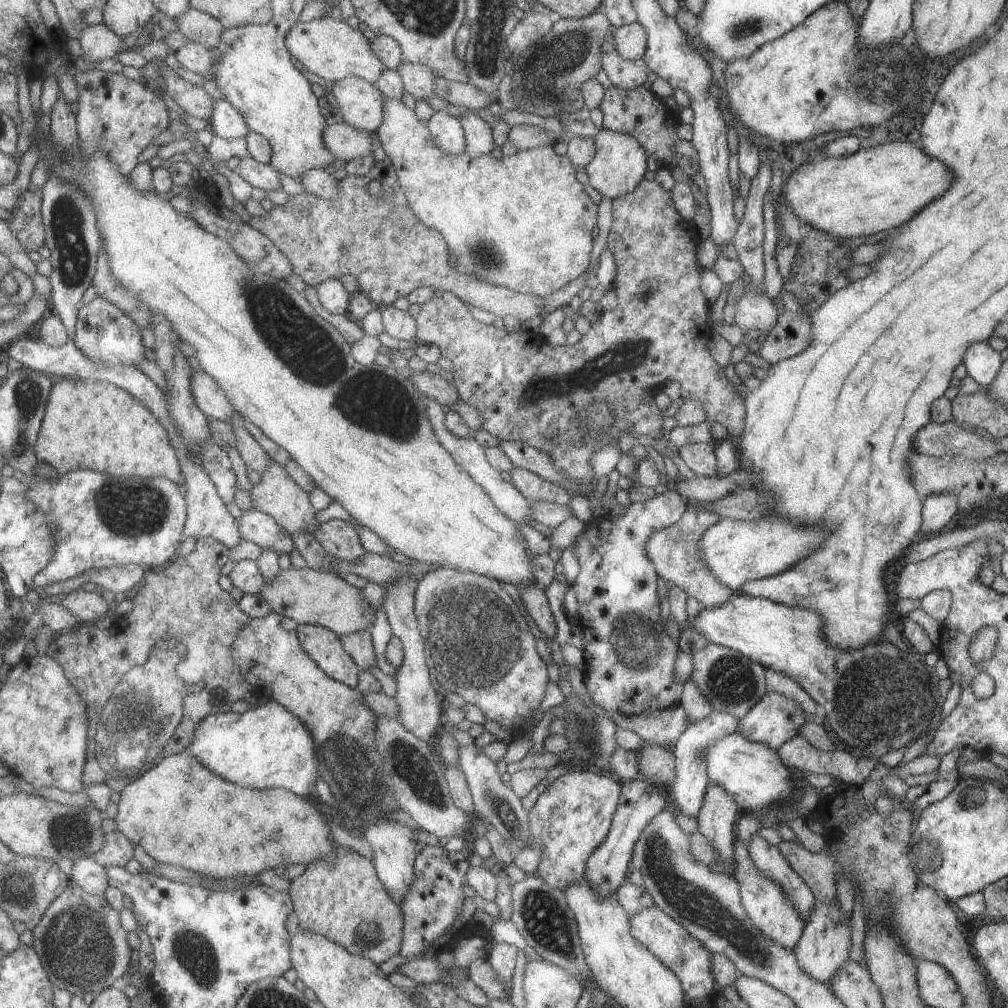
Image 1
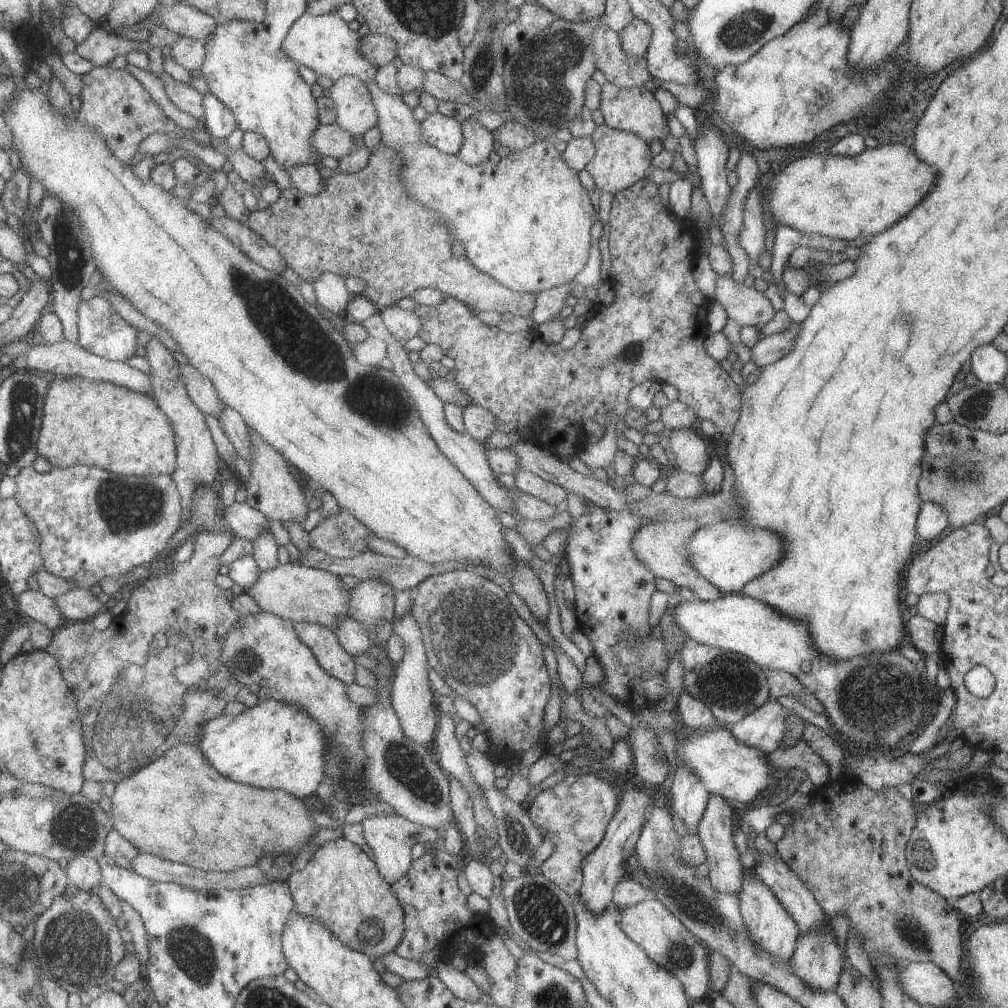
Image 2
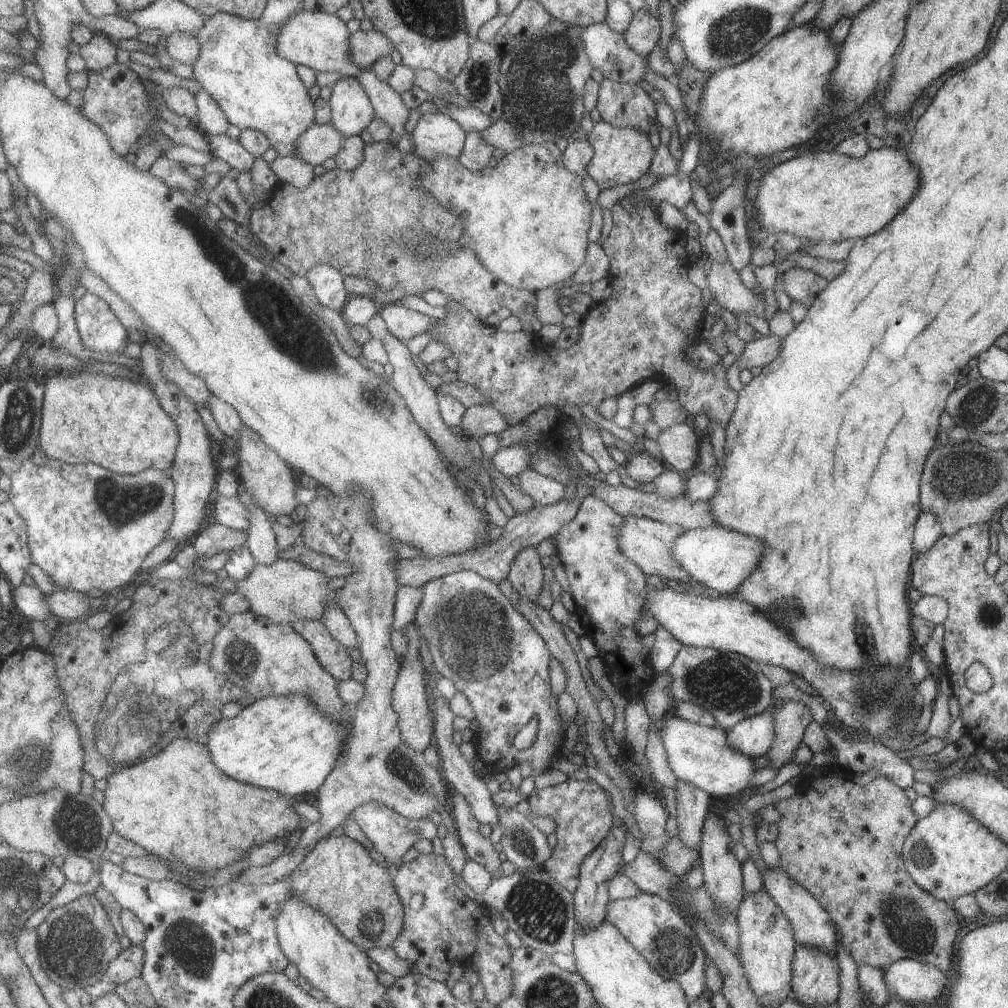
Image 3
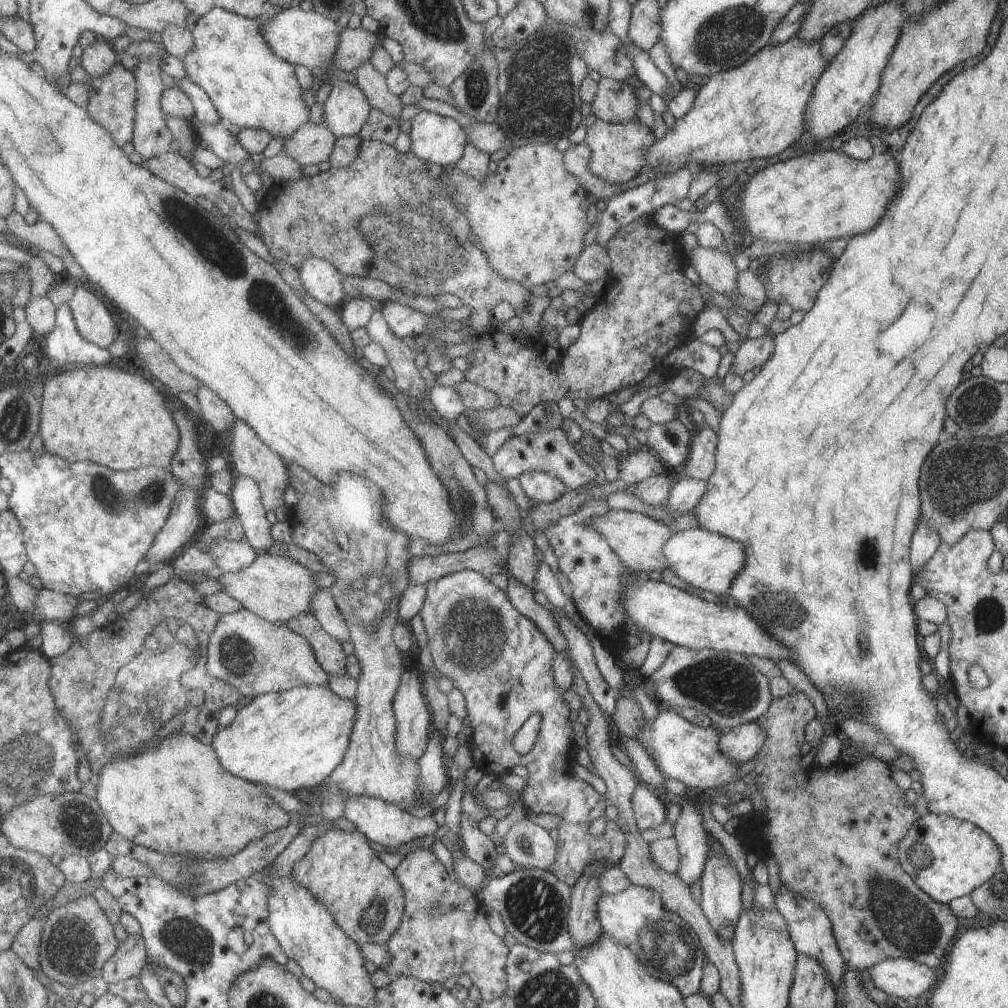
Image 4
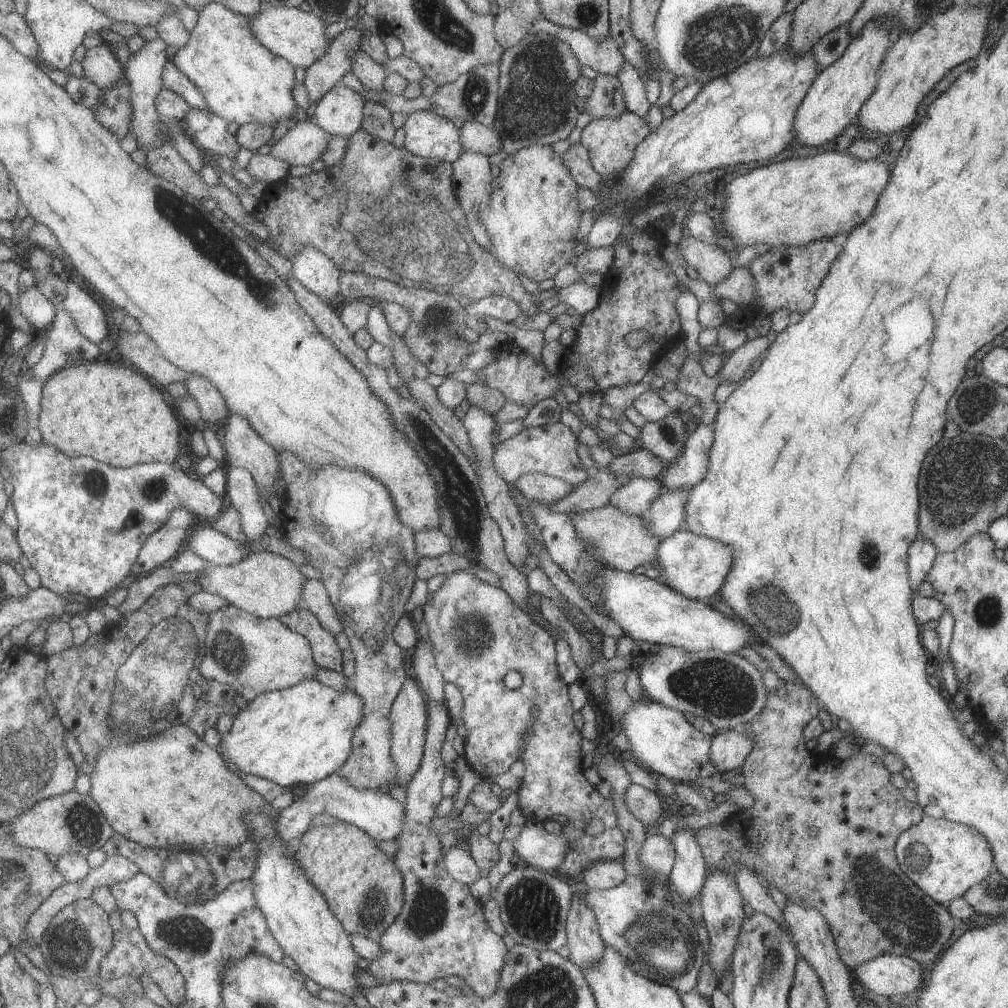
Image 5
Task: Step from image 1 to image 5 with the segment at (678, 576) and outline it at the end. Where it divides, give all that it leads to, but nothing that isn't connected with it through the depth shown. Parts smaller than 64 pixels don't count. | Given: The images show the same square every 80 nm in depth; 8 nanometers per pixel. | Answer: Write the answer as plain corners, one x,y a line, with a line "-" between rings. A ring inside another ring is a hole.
606,504
597,509
571,514
570,518
579,535
587,542
587,551
600,559
604,566
631,573
638,566
650,567
652,562
657,561
657,548
662,540
651,533
641,515
633,515

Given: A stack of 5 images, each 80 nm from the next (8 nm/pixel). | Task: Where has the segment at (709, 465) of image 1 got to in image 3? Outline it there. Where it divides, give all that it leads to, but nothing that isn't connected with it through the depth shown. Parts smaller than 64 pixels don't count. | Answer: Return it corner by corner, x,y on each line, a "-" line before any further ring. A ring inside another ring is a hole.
686,423
675,424
659,432
656,442
660,445
664,463
681,473
697,471
701,433

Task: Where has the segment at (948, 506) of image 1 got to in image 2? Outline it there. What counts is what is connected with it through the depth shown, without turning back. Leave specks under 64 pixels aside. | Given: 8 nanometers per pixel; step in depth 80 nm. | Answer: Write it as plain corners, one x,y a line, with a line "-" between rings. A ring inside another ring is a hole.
924,501
917,520
917,538
922,545
935,542
936,536
949,525
948,511
935,502

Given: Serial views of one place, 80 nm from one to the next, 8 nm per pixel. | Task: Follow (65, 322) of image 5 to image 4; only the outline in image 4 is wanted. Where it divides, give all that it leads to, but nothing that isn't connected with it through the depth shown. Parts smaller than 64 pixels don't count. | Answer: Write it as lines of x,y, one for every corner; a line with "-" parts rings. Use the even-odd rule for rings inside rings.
68,302
57,306
56,326
44,337
43,368
114,364
108,349
89,343
79,333

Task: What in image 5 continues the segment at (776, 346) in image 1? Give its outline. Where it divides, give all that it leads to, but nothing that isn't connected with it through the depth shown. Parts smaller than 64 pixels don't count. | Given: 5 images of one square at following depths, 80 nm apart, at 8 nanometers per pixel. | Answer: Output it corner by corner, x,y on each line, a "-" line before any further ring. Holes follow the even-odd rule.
768,337
748,339
740,348
730,354
728,361
721,369
720,376
723,381
739,381
748,370
751,370
750,368
755,360
764,358
770,345

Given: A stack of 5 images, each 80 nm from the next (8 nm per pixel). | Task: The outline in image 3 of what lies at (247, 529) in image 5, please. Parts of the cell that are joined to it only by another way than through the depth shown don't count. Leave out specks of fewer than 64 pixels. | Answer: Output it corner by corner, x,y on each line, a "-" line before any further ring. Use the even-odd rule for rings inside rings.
243,484
239,488
238,498
249,510
247,547
251,550
257,564
266,566
274,564
279,559
279,549
272,523
268,521
268,514
252,502

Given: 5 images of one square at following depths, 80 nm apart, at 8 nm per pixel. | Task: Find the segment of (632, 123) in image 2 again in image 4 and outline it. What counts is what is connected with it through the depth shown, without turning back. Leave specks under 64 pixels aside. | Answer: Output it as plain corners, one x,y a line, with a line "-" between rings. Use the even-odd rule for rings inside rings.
602,77
597,83
597,93
588,110
593,111
598,119
609,123
638,120
637,92
628,81

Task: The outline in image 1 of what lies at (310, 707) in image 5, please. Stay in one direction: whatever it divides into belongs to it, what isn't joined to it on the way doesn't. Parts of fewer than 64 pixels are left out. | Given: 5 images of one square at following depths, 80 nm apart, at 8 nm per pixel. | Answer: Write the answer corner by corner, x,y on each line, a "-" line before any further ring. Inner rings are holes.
279,702
266,704
243,714
208,715
195,725
193,741
186,750
210,772
249,789
285,788
308,797
314,791
319,764
315,744
304,723

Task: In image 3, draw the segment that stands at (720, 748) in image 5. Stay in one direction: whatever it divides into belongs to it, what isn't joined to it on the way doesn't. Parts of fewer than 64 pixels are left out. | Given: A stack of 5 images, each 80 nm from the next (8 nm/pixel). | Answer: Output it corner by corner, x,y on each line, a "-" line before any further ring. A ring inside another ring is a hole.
774,708
766,709
763,713
741,720
727,730
729,745
754,759
766,754
776,734
773,712

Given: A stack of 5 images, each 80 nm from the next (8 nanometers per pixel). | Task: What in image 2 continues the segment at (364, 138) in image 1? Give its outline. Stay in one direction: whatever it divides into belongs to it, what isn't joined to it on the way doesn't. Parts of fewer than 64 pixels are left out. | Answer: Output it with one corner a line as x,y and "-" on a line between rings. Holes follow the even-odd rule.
338,123
320,125
313,134
311,143
317,150
319,160
315,163
321,167
321,159
325,156
333,156
340,160
357,149
355,138

